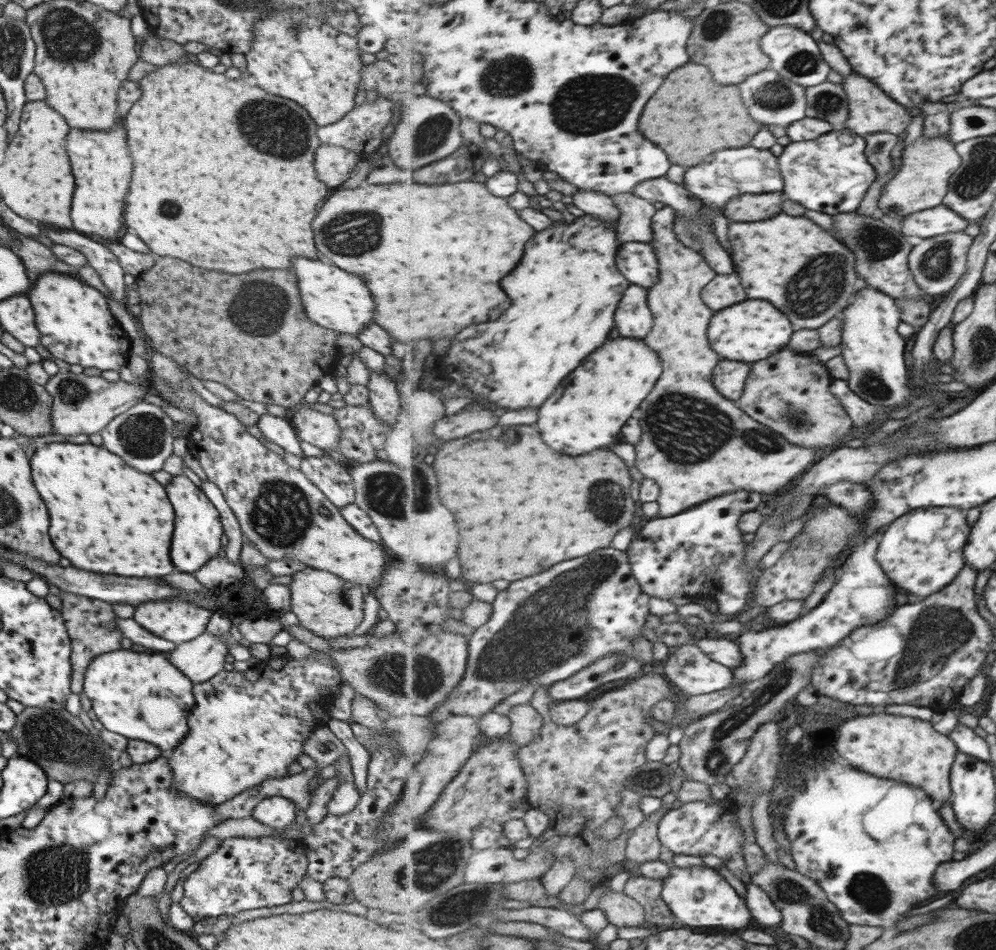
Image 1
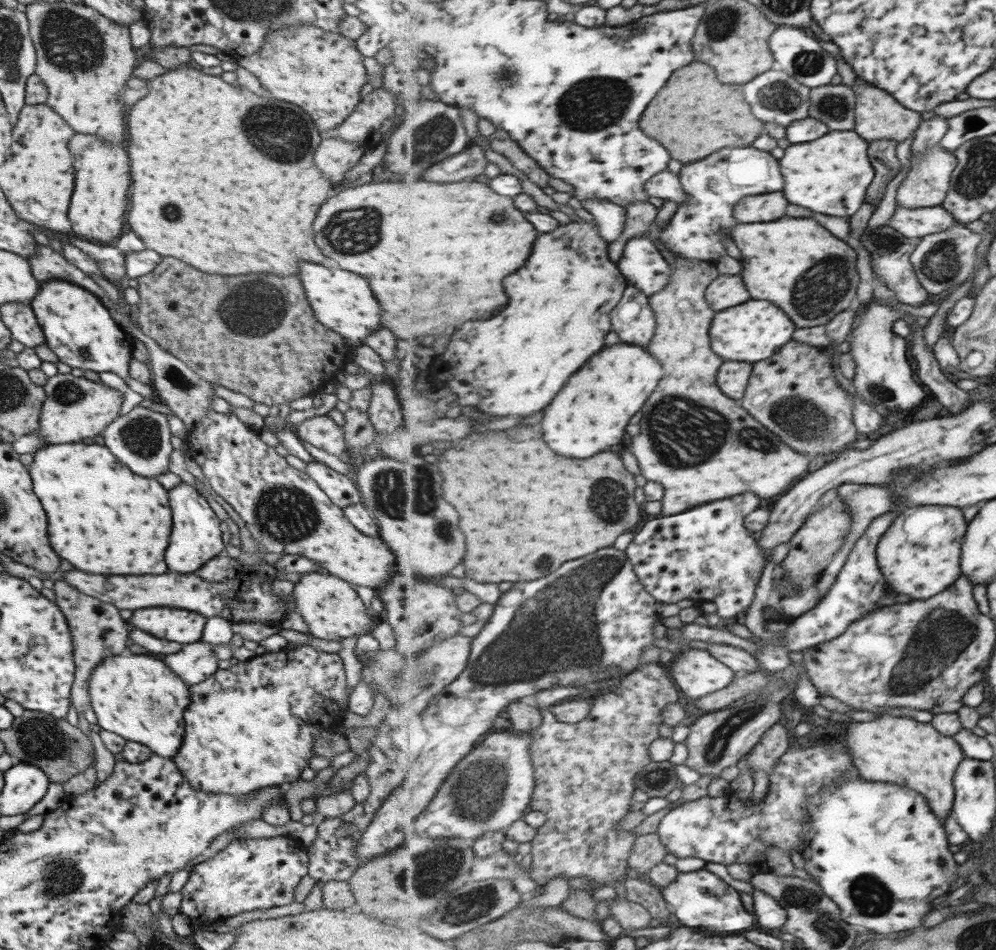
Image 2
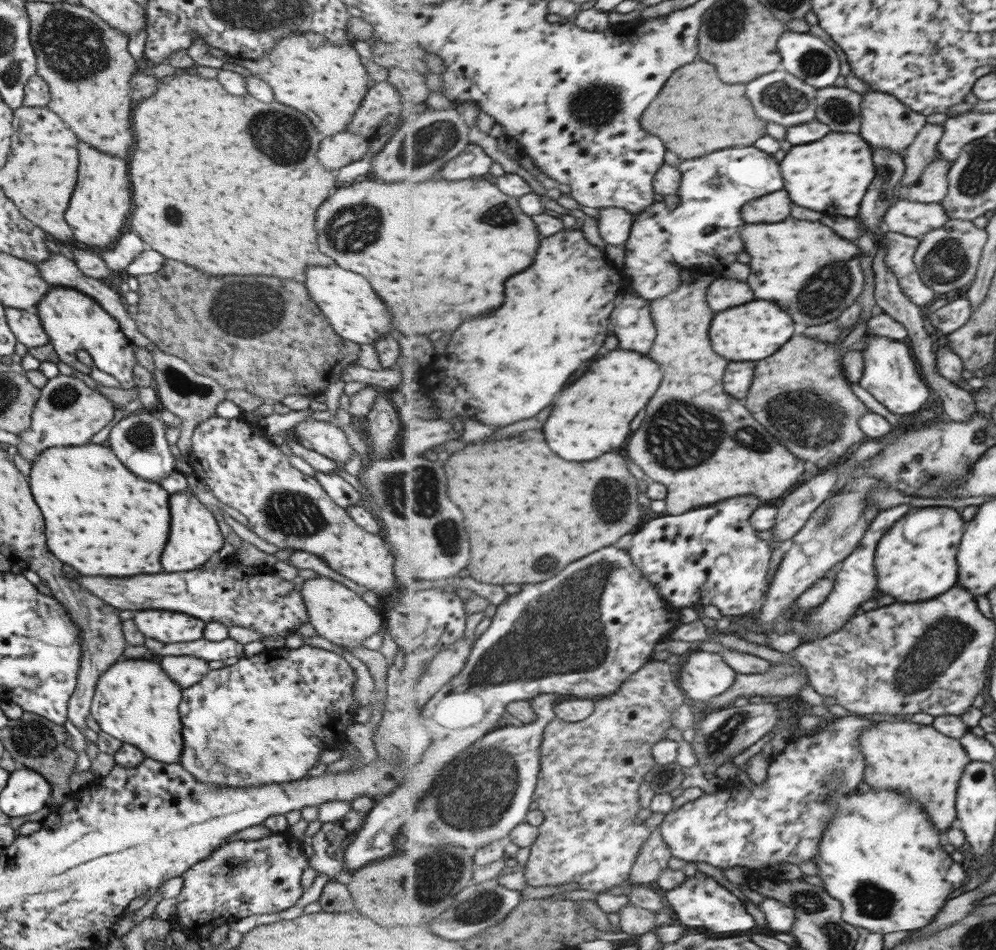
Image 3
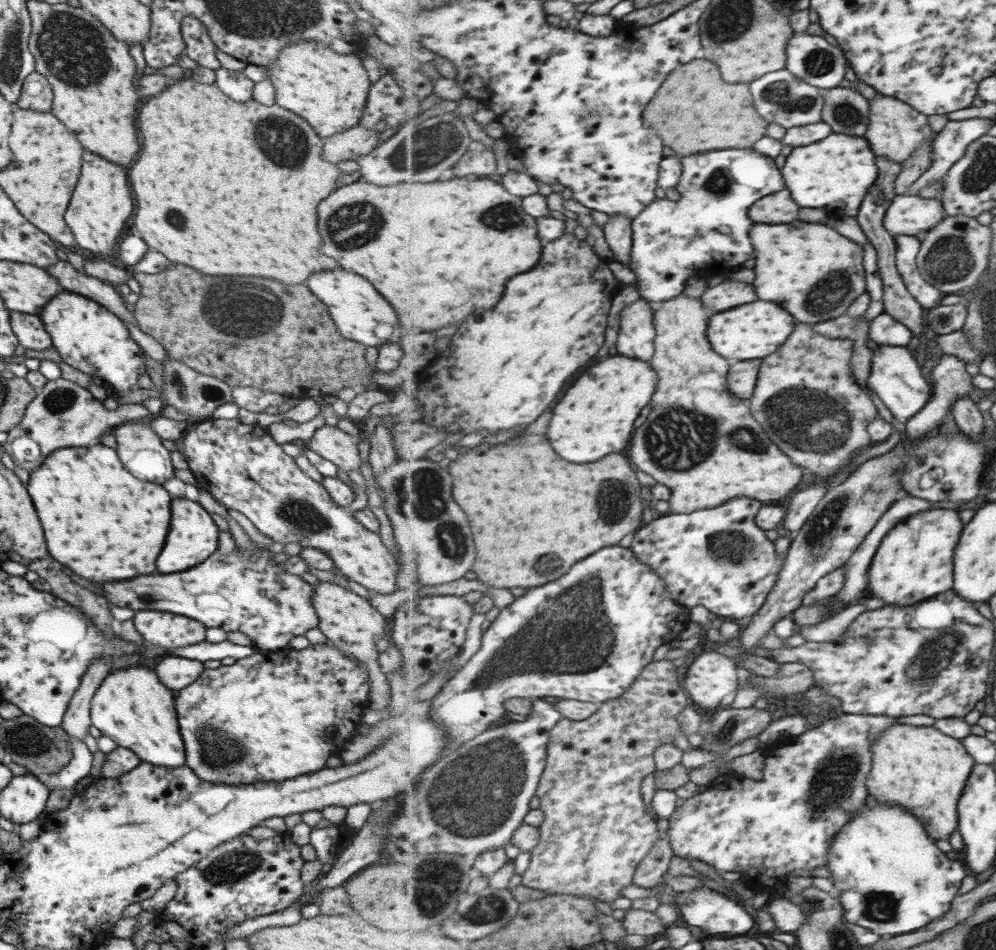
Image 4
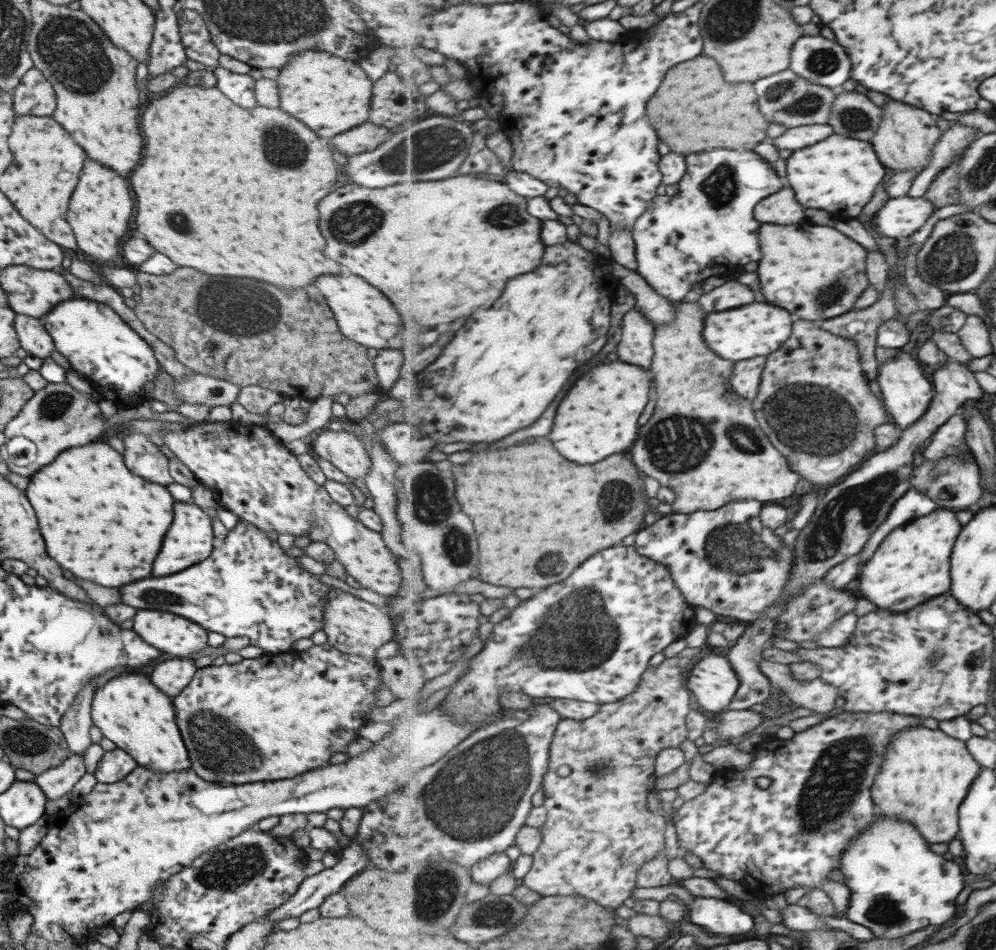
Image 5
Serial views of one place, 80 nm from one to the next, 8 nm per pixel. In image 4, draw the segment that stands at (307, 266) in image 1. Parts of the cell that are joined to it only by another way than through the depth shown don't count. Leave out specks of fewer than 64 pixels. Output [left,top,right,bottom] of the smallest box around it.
[307,268,401,348]

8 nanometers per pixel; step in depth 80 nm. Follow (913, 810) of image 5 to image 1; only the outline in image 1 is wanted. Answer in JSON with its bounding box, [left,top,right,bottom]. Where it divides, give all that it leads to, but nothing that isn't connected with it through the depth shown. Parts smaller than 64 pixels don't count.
[836,712,959,806]

